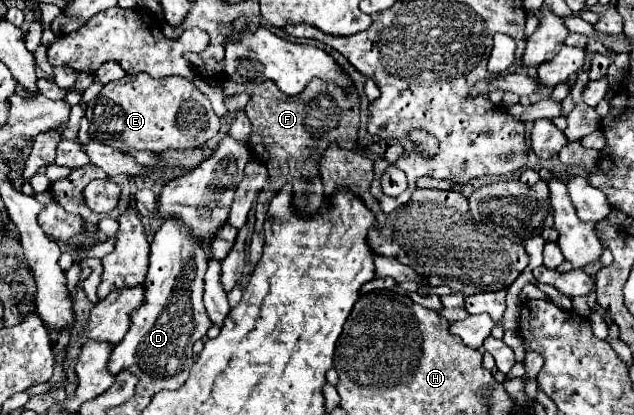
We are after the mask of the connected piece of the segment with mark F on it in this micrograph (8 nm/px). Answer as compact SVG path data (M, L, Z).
M227 81L223 93L235 95L249 91L251 101L245 107L249 121L253 123L249 153L261 161L269 171L269 181L263 191L279 193L285 185L293 187L293 209L305 217L321 211L325 203L323 183L319 177L319 157L327 145L337 143L341 149L353 149L359 127L359 95L355 89L345 93L325 81L311 81L297 97L285 97L273 81L237 85Z

